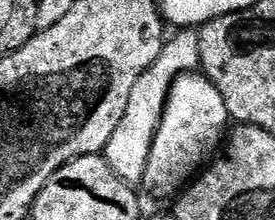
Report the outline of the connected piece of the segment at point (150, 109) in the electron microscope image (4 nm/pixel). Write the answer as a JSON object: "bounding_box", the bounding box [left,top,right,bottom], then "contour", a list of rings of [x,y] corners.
{"bounding_box":[104,30,199,186],"contour":[[[182,30],[165,41],[162,45],[160,58],[148,66],[148,70],[132,86],[132,94],[128,98],[128,110],[124,110],[124,118],[120,118],[120,126],[116,126],[116,134],[107,142],[104,155],[112,170],[121,180],[131,186],[141,185],[144,170],[148,166],[148,154],[152,150],[152,142],[156,130],[162,121],[162,111],[166,105],[166,98],[170,87],[179,76],[187,70],[199,67],[198,62],[198,34],[194,30]]]}

